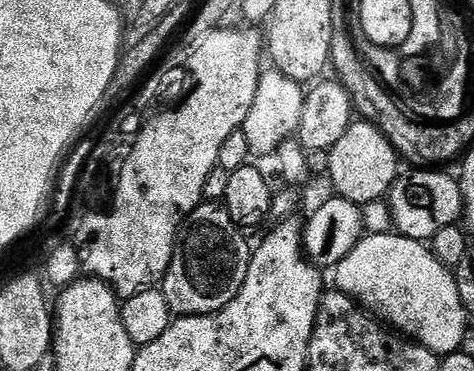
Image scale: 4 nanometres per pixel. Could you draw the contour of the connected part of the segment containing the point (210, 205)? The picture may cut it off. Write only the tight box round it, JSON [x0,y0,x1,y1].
[159,201,251,316]

